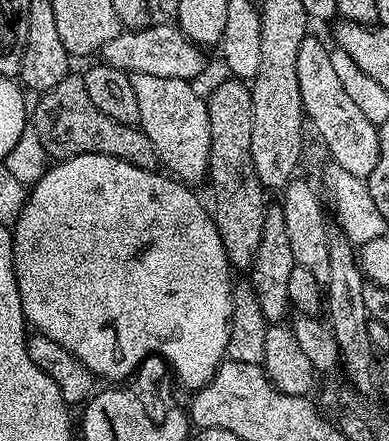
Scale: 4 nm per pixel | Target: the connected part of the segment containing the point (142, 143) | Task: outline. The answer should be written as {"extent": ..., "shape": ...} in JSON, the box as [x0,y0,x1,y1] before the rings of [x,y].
{"extent":[30,74,161,171],"shape":[[[68,74],[54,85],[54,89],[43,92],[37,99],[40,100],[36,108],[33,106],[30,111],[30,125],[53,160],[73,159],[79,155],[109,155],[147,171],[156,171],[161,166],[150,137],[146,137],[139,126],[122,125],[122,121],[106,117],[106,113],[94,106],[94,101],[90,101],[86,93],[83,74]]]}

